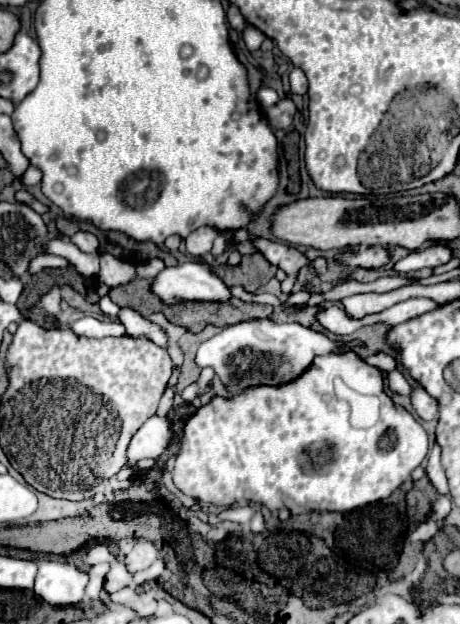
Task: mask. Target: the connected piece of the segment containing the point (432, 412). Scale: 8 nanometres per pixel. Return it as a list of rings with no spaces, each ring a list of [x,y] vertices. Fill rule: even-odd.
[[[415,387],[413,393],[411,393],[411,401],[413,401],[413,407],[417,411],[417,415],[425,421],[431,421],[431,419],[437,419],[439,415],[439,409],[437,409],[437,401],[423,389],[423,387]]]

